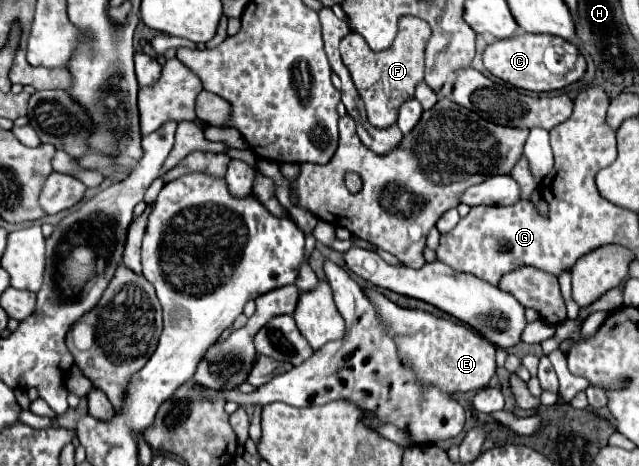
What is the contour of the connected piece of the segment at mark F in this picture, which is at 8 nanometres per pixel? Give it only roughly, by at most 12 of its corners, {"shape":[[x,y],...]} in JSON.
{"shape":[[401,17],[385,51],[357,33],[341,59],[369,123],[395,125],[425,73],[429,23]]}

